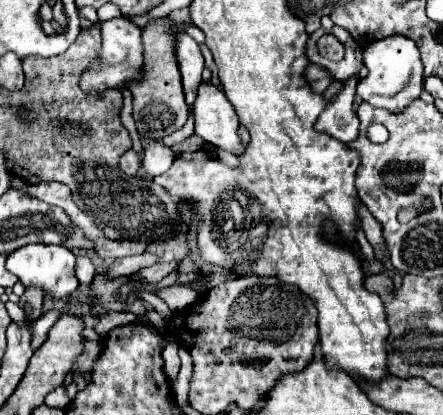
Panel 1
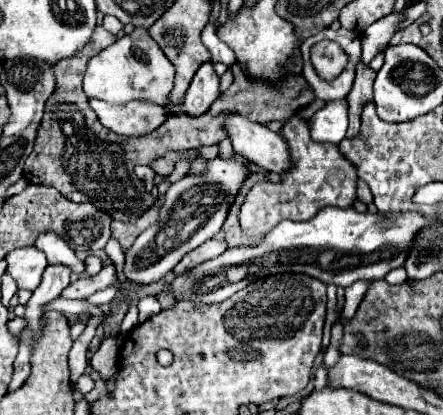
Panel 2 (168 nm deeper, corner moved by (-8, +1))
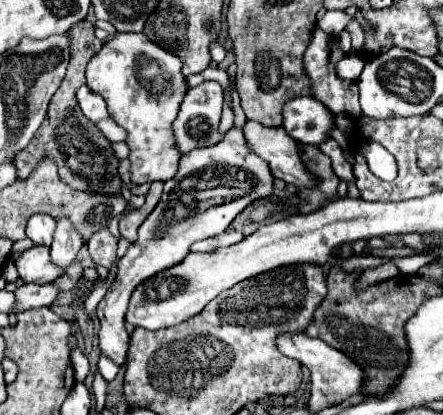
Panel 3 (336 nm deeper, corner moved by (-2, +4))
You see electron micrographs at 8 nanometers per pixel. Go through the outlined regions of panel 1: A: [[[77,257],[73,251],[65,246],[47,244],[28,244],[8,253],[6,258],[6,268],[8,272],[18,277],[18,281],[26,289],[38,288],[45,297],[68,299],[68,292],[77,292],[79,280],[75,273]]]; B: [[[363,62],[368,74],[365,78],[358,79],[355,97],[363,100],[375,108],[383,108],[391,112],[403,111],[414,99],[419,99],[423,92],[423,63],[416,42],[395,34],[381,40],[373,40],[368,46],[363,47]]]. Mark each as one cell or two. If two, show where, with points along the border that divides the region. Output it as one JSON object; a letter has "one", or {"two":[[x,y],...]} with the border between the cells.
{"A":"one","B":"one"}

